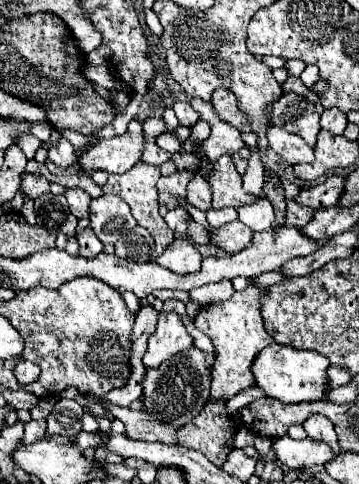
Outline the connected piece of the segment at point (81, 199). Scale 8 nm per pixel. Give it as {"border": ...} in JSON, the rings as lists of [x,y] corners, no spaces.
{"border":[[[67,189],[65,197],[67,197],[67,203],[69,203],[69,211],[77,219],[83,219],[83,217],[89,215],[89,203],[91,203],[89,193],[85,193],[83,189]]]}

